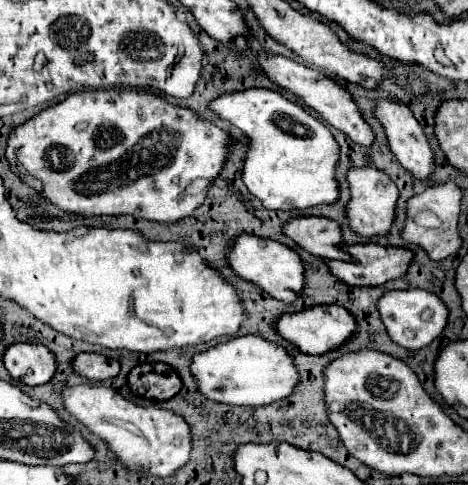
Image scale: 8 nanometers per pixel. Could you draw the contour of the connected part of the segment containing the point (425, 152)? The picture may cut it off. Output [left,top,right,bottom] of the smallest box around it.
[376,101,436,181]

